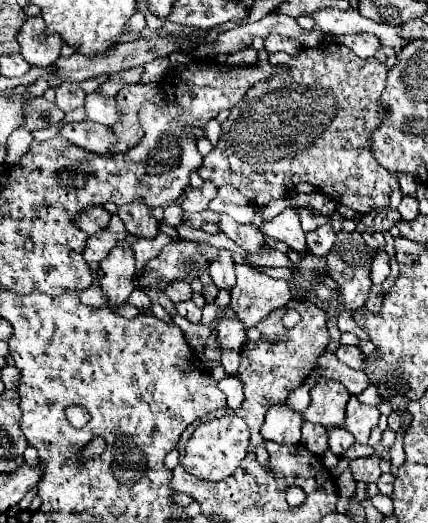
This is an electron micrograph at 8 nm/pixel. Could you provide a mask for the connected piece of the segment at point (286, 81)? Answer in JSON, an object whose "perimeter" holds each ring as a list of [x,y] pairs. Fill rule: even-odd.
{"perimeter":[[[322,43],[316,49],[304,49],[298,53],[298,57],[288,53],[274,53],[270,63],[288,67],[288,73],[270,77],[270,81],[256,83],[248,89],[244,99],[222,123],[220,141],[210,151],[210,155],[204,157],[198,175],[204,181],[212,181],[216,187],[236,187],[242,195],[248,197],[248,201],[256,205],[282,199],[296,183],[308,181],[336,203],[346,205],[358,213],[368,213],[374,207],[388,207],[390,193],[398,189],[398,179],[386,167],[374,163],[372,155],[364,153],[372,145],[372,131],[380,127],[382,119],[386,117],[386,109],[380,103],[380,93],[388,79],[386,63],[380,63],[374,57],[360,59],[352,49],[338,43]]]}

